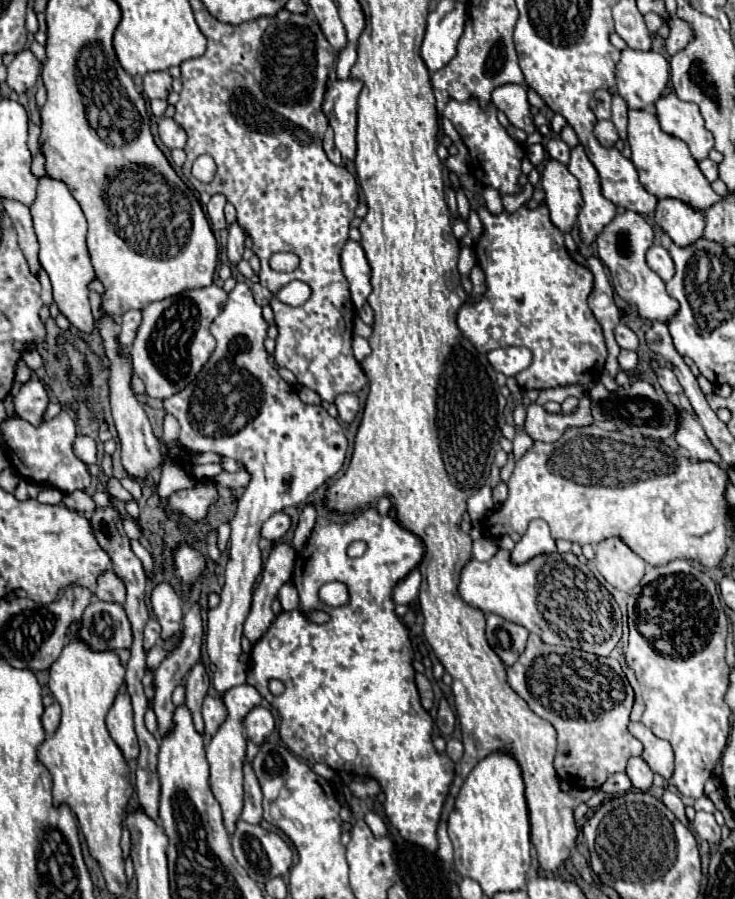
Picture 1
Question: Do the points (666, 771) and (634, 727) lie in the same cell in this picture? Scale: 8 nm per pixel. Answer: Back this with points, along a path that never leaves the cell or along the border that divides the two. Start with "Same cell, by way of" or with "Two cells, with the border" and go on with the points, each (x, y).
Same cell, by way of (650, 748)

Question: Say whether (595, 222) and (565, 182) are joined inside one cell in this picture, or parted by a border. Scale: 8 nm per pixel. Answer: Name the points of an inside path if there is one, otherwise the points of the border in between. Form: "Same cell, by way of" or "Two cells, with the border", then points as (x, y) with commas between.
Two cells, with the border (566, 165), (569, 172), (577, 178), (582, 194), (582, 208), (578, 215), (577, 225)

